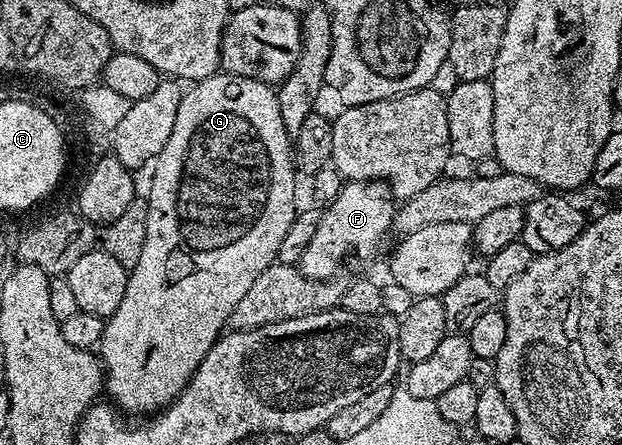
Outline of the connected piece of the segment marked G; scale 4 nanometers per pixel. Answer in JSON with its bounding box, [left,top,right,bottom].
[100,72,296,416]

